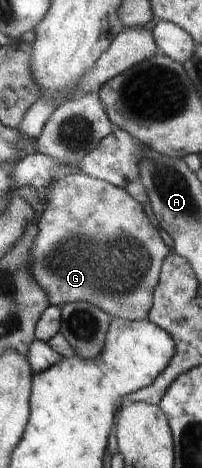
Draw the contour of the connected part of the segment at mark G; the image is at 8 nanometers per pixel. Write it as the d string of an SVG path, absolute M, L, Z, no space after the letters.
M69 174L49 185L44 208L43 214L37 219L36 226L38 227L38 234L34 237L32 243L30 251L32 264L28 269L38 286L46 292L49 305L63 307L71 302L89 302L113 318L123 318L124 320L131 321L148 318L153 303L154 289L159 283L159 271L161 271L163 262L167 255L172 252L172 249L169 241L167 239L161 239L161 233L149 223L149 219L145 217L145 213L141 209L141 203L137 203L135 197L130 195L130 192L109 183L107 180L92 178L85 174Z

